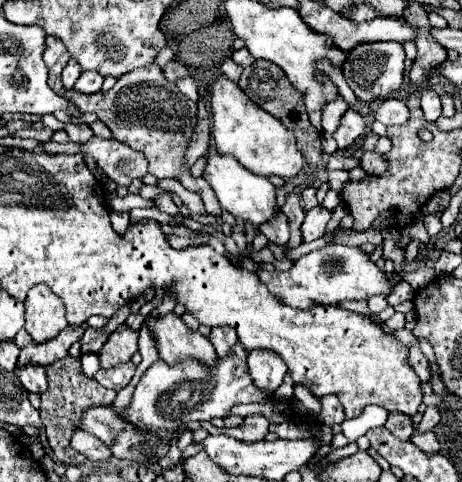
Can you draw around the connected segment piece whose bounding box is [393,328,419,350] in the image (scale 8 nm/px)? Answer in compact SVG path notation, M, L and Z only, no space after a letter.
M401 328L401 330L395 330L393 332L393 336L409 350L411 346L419 346L419 340L413 336L413 332L411 330L407 330L407 328Z

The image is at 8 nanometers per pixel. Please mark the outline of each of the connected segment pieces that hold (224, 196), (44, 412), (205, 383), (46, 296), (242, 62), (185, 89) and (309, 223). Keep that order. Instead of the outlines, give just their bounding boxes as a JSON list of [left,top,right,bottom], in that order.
[[203,152,279,232],[39,358,115,466],[125,344,269,430],[25,284,69,342],[231,48,255,66],[177,78,199,100],[301,206,331,242]]

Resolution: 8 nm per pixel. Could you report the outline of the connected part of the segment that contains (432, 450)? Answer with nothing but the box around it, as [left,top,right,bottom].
[411,432,441,454]

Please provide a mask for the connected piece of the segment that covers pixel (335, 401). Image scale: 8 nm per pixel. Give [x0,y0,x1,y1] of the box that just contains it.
[319,396,345,426]

